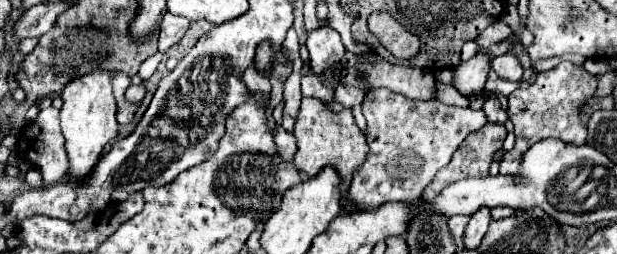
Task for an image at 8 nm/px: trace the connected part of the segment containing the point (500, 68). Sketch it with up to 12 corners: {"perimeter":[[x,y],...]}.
{"perimeter":[[515,55],[493,59],[493,71],[505,81],[521,81],[525,69]]}

